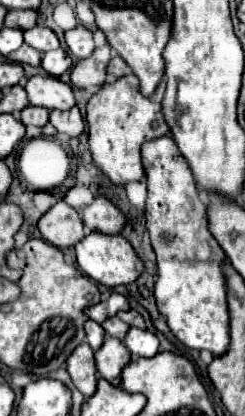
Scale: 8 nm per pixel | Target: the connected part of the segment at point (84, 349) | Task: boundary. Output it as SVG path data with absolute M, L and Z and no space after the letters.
M80 344L66 360L66 370L74 382L74 386L90 398L96 392L96 366L94 366L94 352L88 344Z

